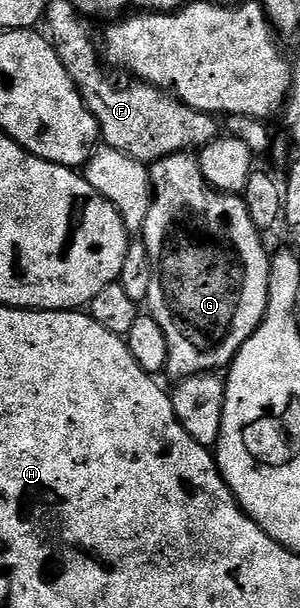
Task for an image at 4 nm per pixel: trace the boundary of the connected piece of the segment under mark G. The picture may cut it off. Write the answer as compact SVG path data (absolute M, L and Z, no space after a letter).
M176 152L173 156L168 156L162 160L156 160L149 168L149 178L151 181L151 199L147 210L147 222L143 229L143 239L147 246L147 254L151 254L151 290L147 301L147 312L159 322L159 327L163 329L164 336L167 337L167 366L165 372L174 376L174 381L180 382L192 376L203 376L206 374L217 374L228 369L237 356L237 351L255 334L255 330L265 319L267 302L269 301L269 262L271 259L270 249L265 249L265 244L261 241L263 232L257 228L252 221L248 207L240 195L232 192L217 192L203 178L203 170L199 166L197 156L187 152Z

